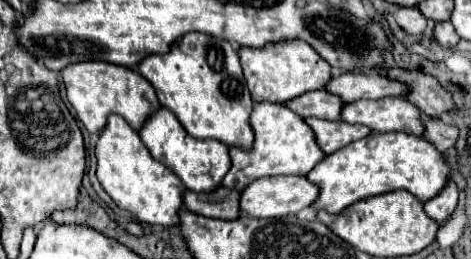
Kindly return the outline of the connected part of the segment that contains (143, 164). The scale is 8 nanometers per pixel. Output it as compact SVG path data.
M120 115L108 117L108 123L100 131L96 141L96 159L98 181L120 209L130 211L140 221L150 225L178 225L184 183L172 171L168 171L164 163L152 157L138 133Z

